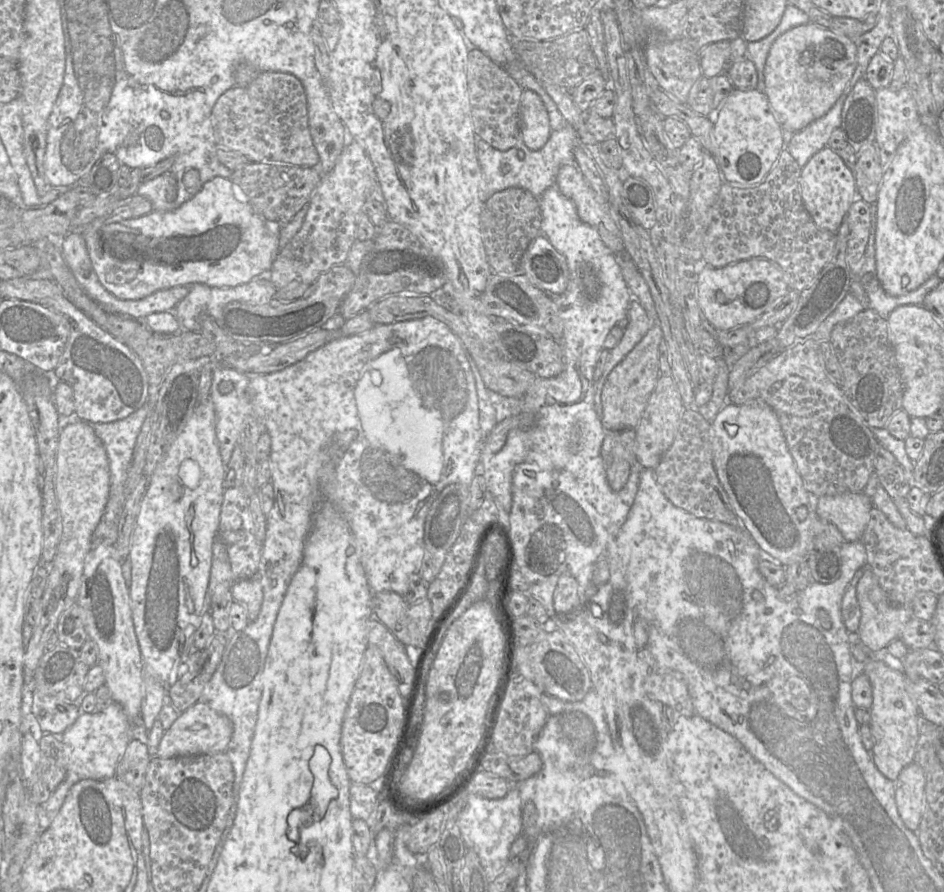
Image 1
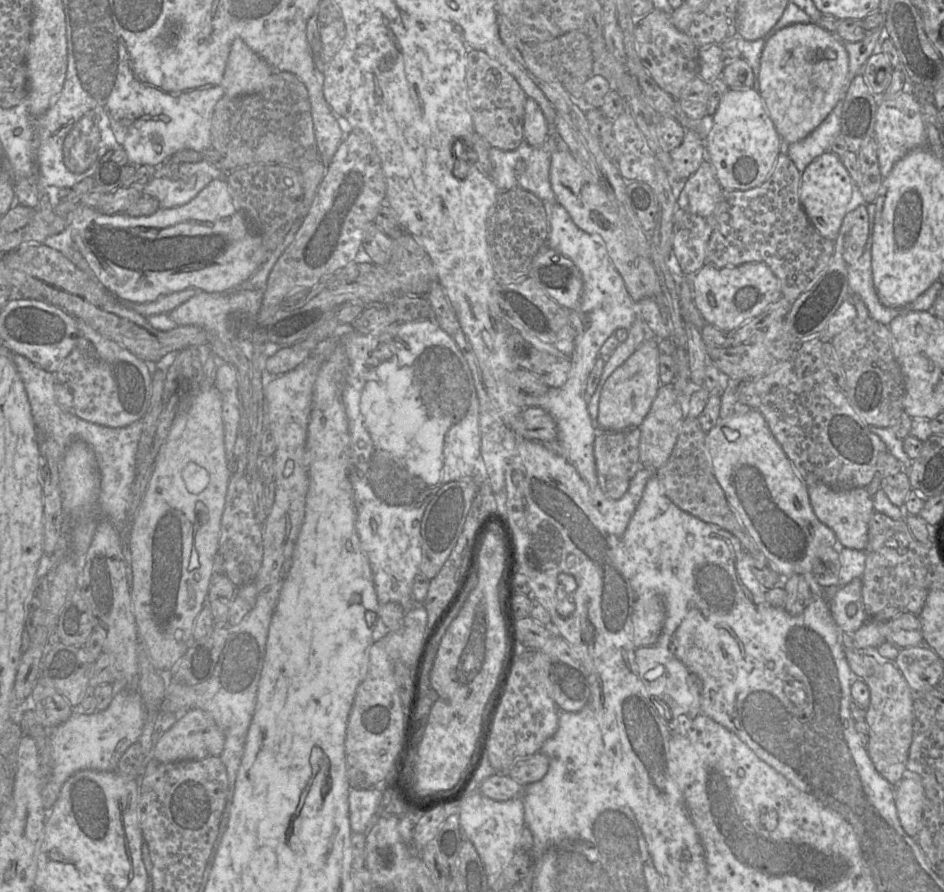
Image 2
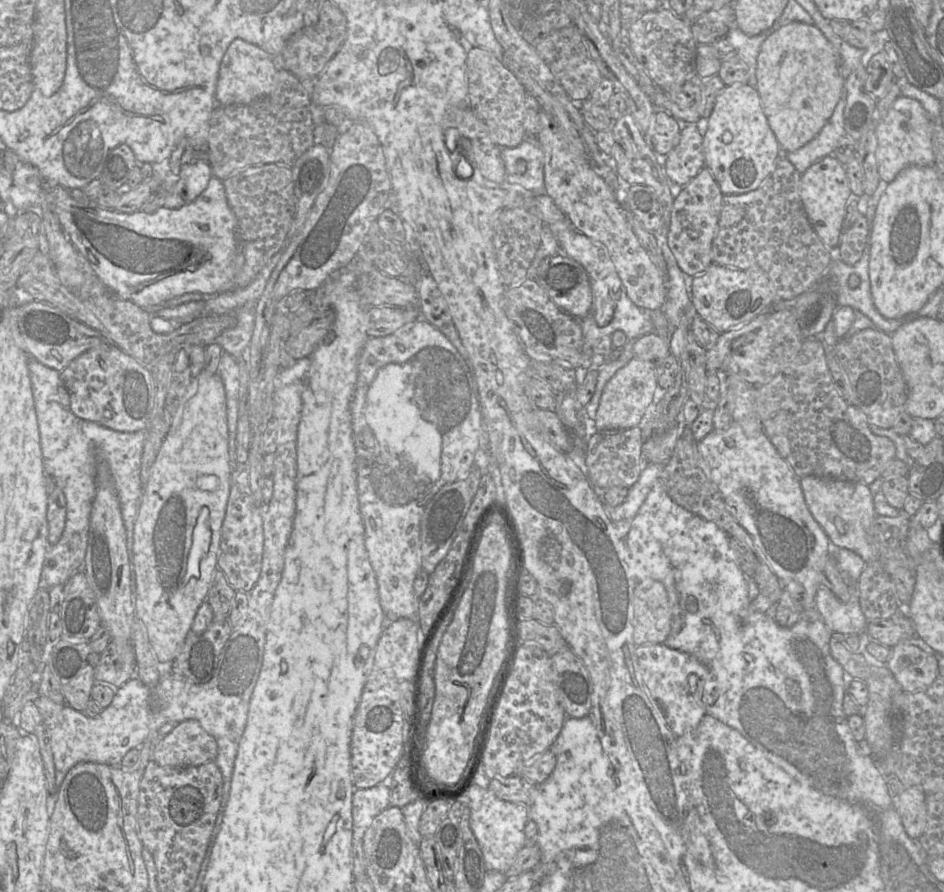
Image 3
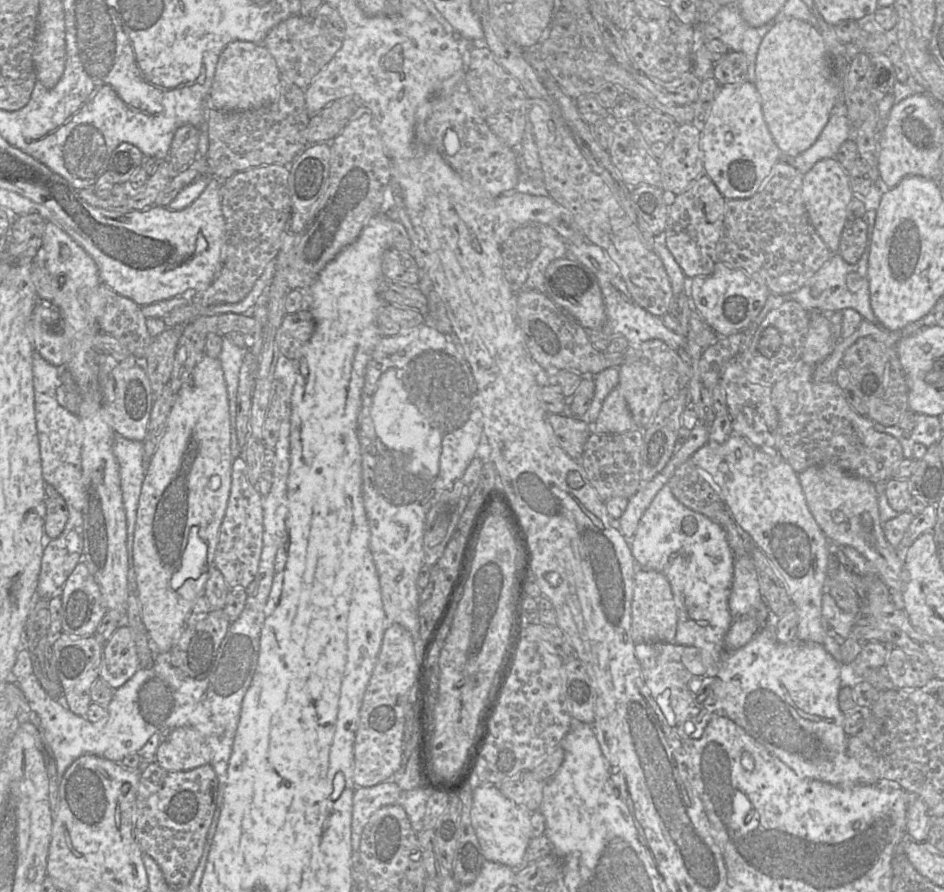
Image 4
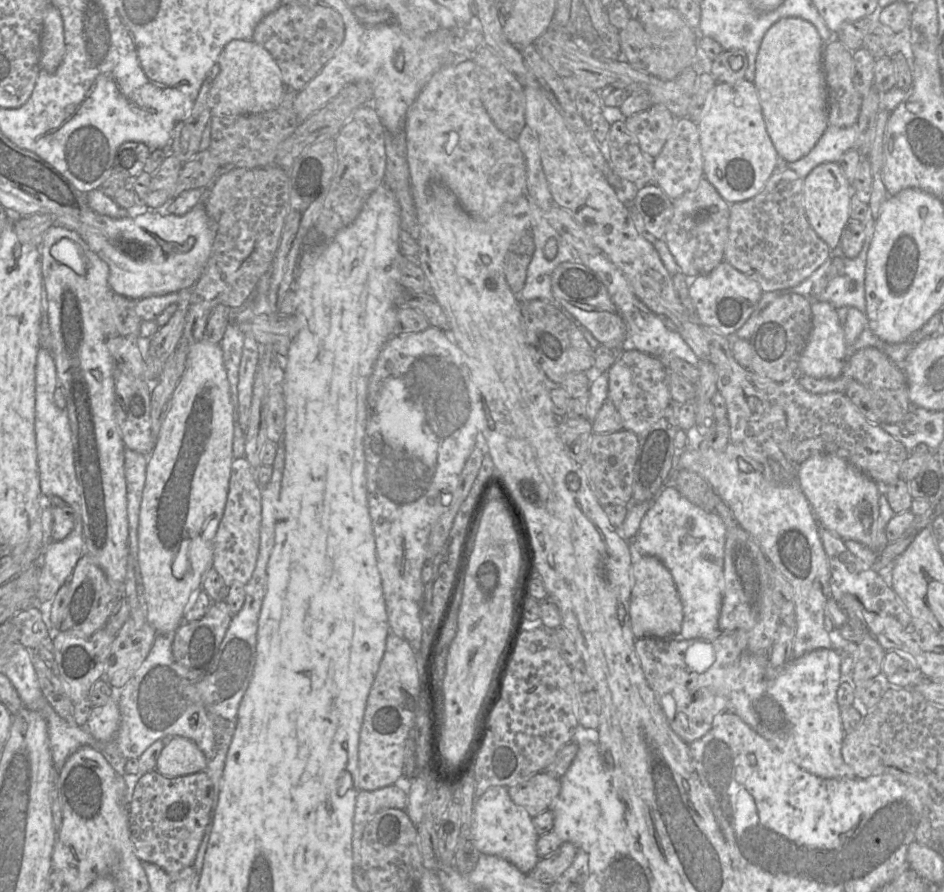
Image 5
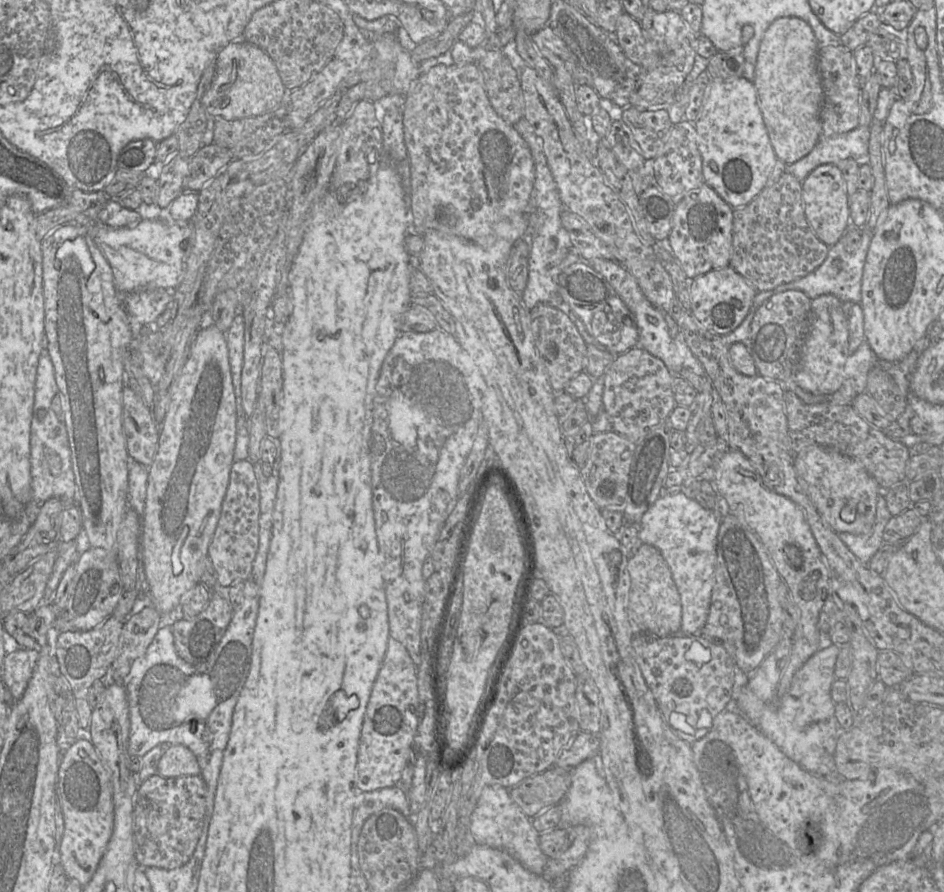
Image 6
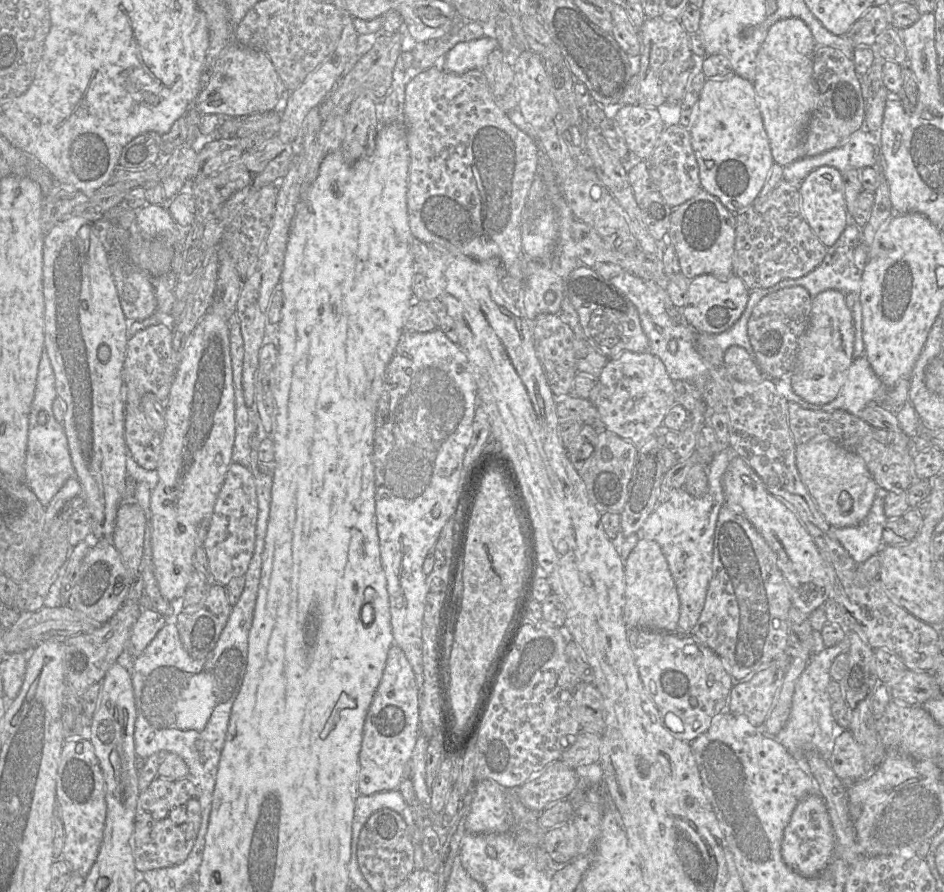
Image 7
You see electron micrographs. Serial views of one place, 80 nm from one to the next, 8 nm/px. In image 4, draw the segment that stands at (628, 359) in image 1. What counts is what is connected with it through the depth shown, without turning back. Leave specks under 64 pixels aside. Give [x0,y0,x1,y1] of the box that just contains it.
[591,387,636,433]

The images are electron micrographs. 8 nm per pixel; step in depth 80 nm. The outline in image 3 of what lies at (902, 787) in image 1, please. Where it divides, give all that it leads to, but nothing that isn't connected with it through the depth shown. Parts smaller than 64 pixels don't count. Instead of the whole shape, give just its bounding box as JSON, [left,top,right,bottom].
[893,787,927,840]

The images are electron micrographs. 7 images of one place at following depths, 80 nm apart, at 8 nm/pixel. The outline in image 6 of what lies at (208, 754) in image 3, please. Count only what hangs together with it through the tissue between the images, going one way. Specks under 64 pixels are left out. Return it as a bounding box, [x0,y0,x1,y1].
[157,744,200,777]

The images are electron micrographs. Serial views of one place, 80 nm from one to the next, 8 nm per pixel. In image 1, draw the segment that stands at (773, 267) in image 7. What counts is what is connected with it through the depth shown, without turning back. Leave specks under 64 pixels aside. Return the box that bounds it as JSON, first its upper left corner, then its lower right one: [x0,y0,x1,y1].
[703,150,836,292]

